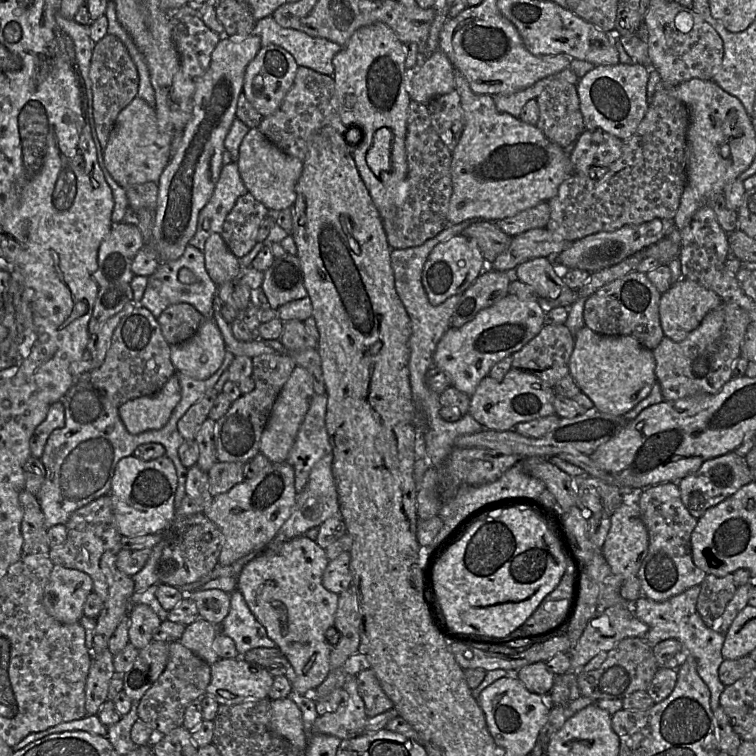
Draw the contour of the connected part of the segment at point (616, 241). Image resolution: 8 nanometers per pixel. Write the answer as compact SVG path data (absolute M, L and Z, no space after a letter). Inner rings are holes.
M655 218L637 225L626 225L612 232L598 232L572 242L552 258L555 265L569 270L579 269L589 273L601 271L621 263L627 257L644 250L665 237L675 227L672 219Z

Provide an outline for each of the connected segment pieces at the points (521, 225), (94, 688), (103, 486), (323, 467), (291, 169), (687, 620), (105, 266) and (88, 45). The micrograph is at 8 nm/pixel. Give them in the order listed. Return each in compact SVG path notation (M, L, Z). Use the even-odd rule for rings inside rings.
M542 202L518 214L495 221L496 225L505 234L514 237L535 228L546 228L550 219L548 202Z
M108 649L93 655L85 687L85 709L88 715L97 715L107 700L110 680L117 675L113 657Z
M226 351L220 368L206 380L196 380L176 371L181 386L181 399L170 419L159 430L149 430L137 435L132 435L127 431L119 416L118 407L112 405L104 393L92 384L90 372L76 377L73 385L61 400L65 412L65 425L51 433L40 458L45 474L36 498L44 514L47 528L57 524L65 525L74 511L109 494L118 462L124 457L132 456L137 447L147 443L161 444L165 448L165 455L174 462L178 470L175 509L179 508L181 501L187 495L185 489L187 468L183 466L178 455L178 449L185 439L179 433L177 423L194 403L208 390L214 388L234 357L230 351Z
M328 454L315 463L310 471L308 481L299 494L296 494L296 502L289 518L284 522L276 536L275 543L269 545L264 550L271 550L280 547L284 542L302 536L311 528L319 527L329 518L342 519L340 512L337 488L332 472L333 455Z
M258 128L249 129L243 138L237 165L240 177L248 192L271 213L277 213L294 205L295 186L303 170L303 161L285 154L272 144Z
M693 586L663 602L655 602L641 595L632 604L632 609L635 617L649 627L648 632L641 638L648 645L654 646L663 640L675 639L681 643L684 654L695 658L697 672L710 691L711 709L715 710L720 706L720 696L725 688L718 676L718 669L724 660L721 650L725 634L715 632L703 622L696 609L699 593L700 586Z
M134 223L113 224L98 250L98 267L94 273L94 279L99 287L130 283L135 276L131 270L133 260L143 246L141 231Z
M58 12L55 15L59 27L73 40L75 46L76 62L84 80L85 91L93 110L93 92L90 79L90 65L94 48L94 42L89 36L88 26L78 24L74 19L68 20Z

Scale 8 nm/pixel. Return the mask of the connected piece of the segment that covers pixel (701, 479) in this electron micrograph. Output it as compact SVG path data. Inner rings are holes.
M735 451L706 460L701 467L678 482L681 500L689 513L699 519L707 509L733 495L742 486L753 481L752 470L745 457Z

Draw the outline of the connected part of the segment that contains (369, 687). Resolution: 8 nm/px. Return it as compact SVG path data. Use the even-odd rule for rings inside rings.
M372 669L361 670L356 676L358 692L369 718L394 708Z

